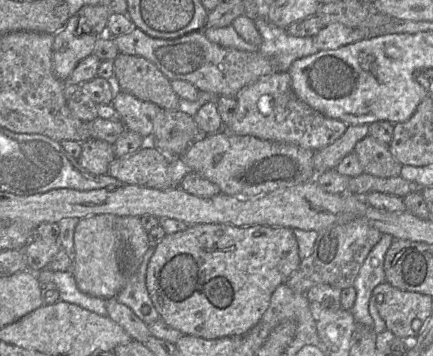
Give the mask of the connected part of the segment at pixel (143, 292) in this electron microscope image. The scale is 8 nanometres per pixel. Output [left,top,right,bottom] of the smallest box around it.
[115,247,160,324]

